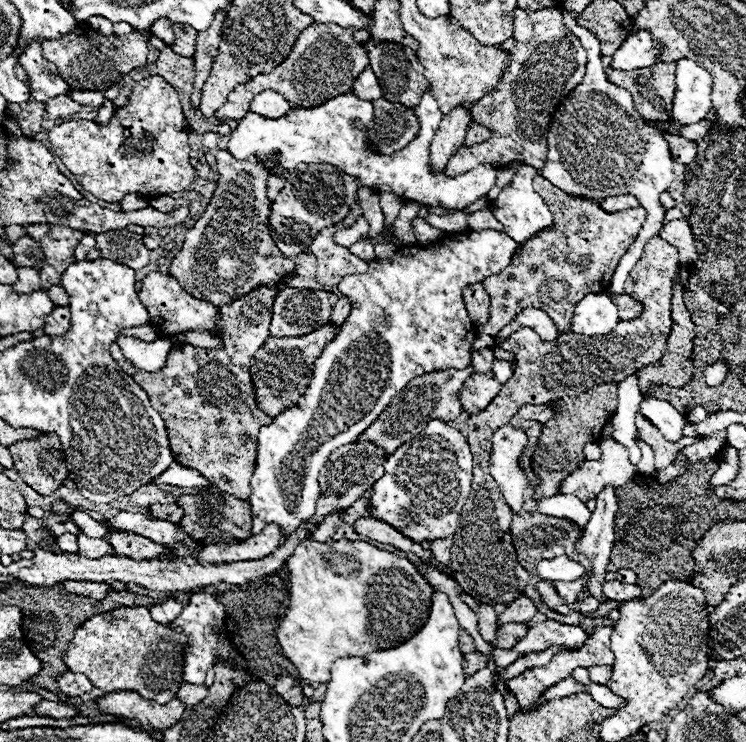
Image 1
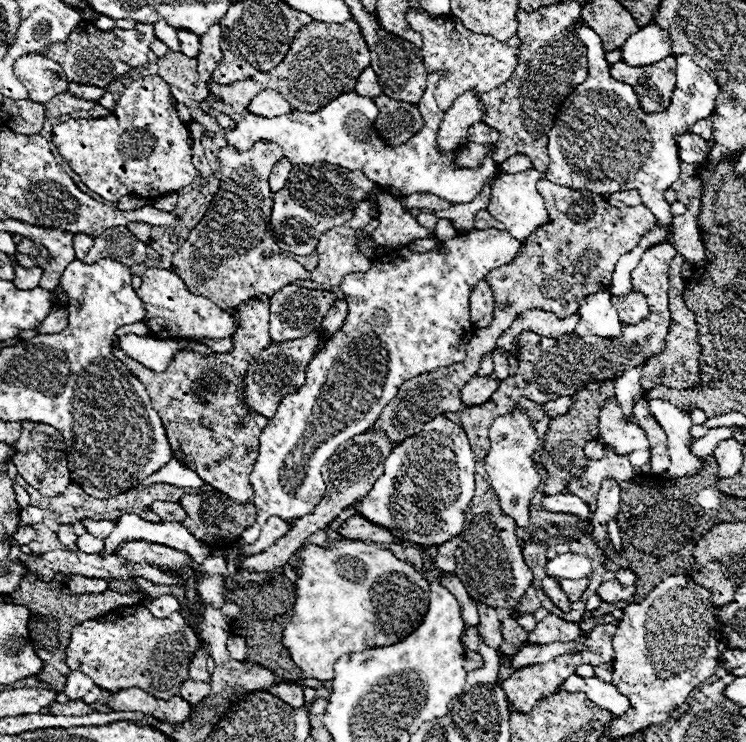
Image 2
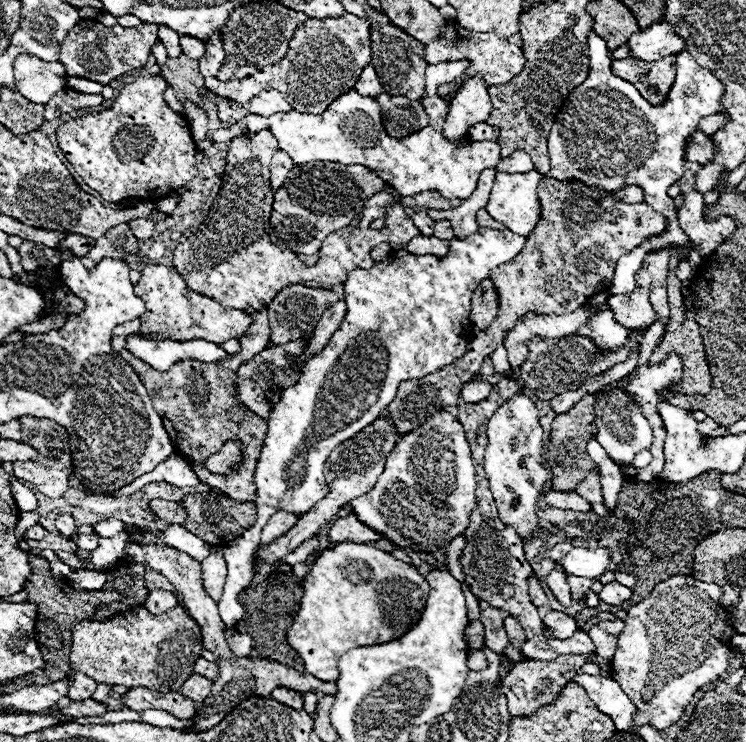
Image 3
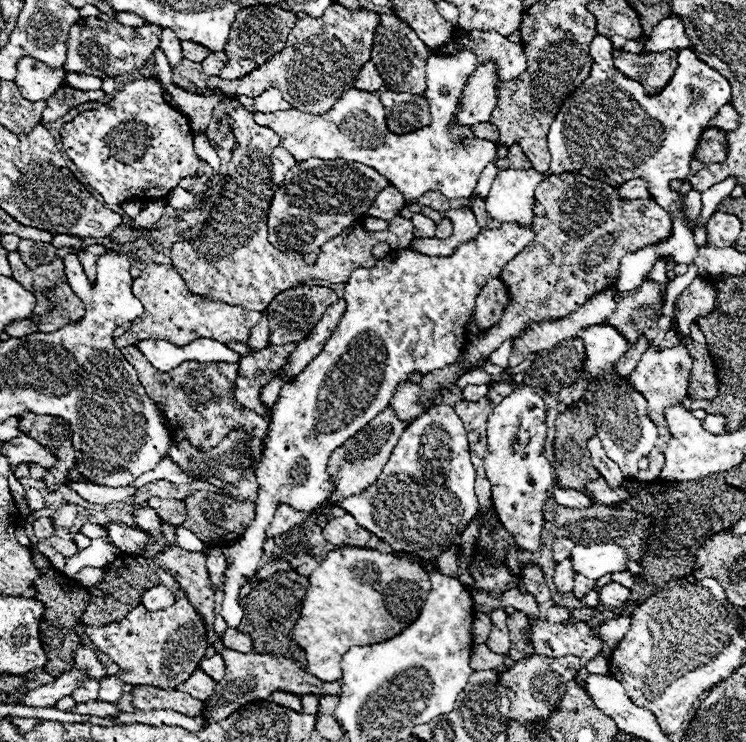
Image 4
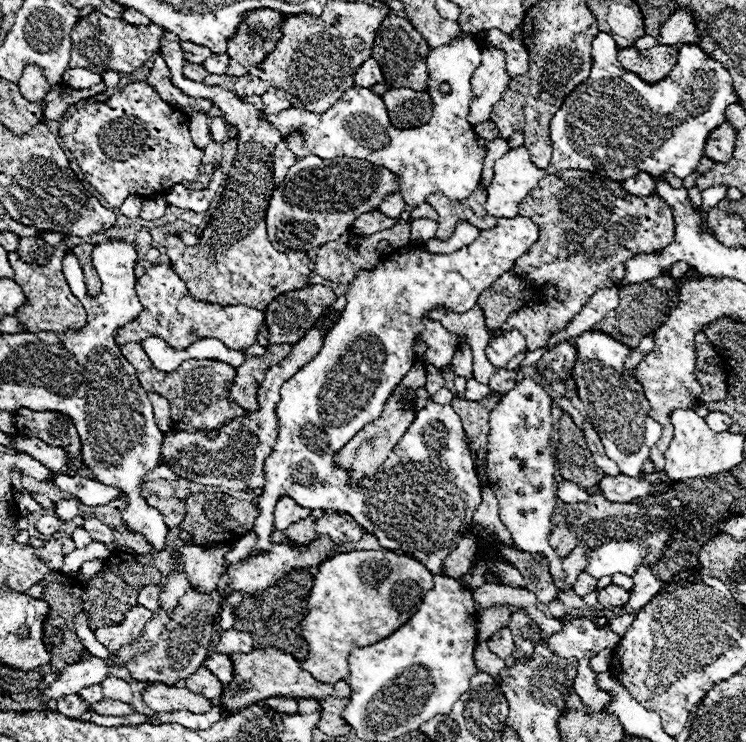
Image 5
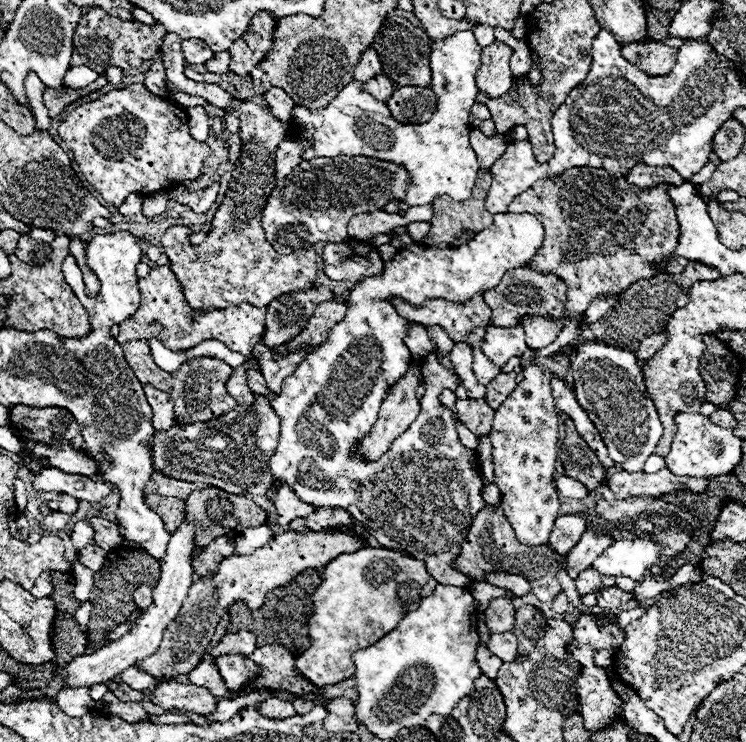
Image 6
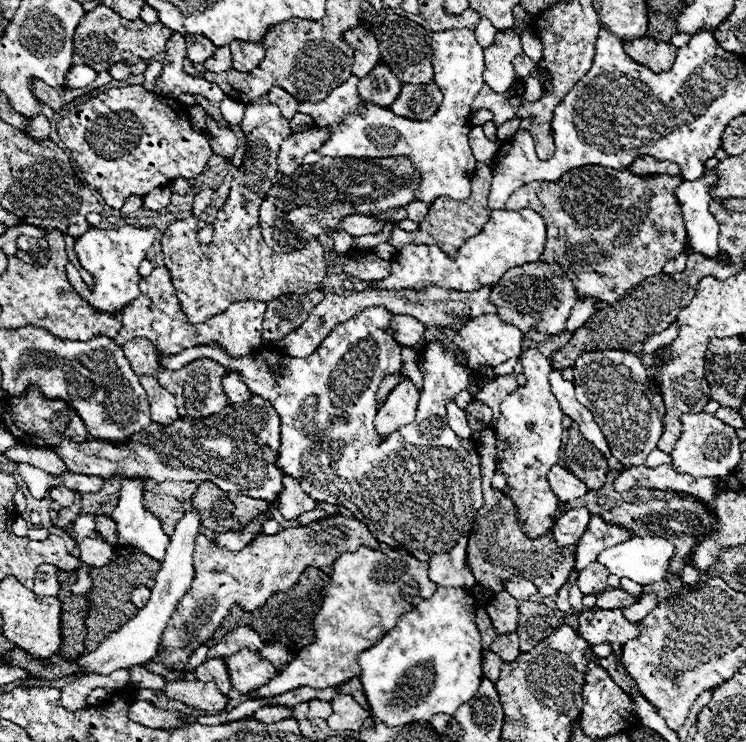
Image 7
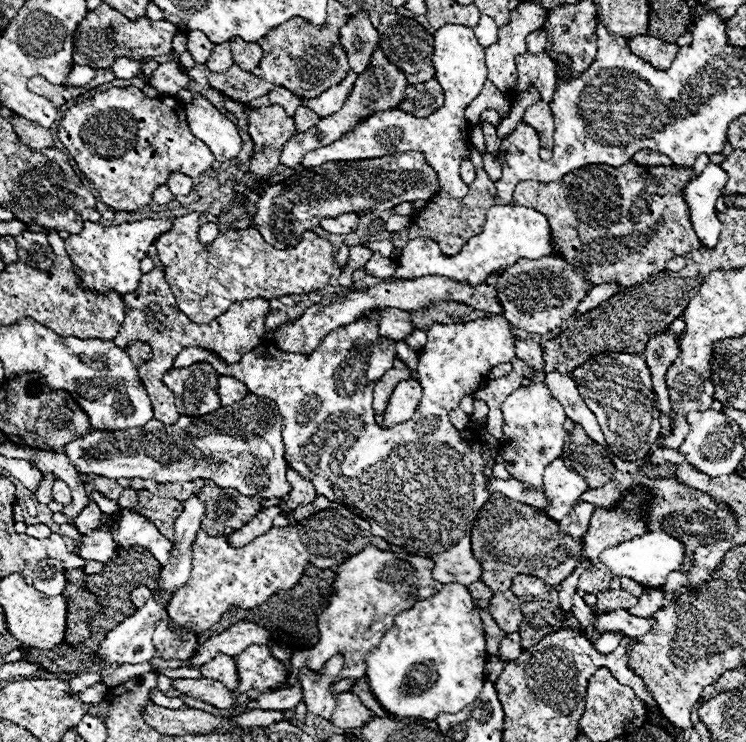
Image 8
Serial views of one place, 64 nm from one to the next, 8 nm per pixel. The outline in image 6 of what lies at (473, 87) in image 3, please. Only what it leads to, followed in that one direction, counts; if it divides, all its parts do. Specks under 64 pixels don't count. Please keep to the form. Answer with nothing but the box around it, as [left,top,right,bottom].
[470,40,514,128]

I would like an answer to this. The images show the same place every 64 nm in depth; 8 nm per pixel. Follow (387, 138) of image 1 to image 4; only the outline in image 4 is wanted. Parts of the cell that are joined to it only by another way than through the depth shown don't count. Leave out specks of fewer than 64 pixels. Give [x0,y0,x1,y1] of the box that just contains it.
[378,90,430,134]

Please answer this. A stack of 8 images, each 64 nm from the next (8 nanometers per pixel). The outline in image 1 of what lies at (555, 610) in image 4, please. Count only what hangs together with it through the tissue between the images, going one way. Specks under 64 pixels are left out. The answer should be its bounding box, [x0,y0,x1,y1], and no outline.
[492,620,588,674]

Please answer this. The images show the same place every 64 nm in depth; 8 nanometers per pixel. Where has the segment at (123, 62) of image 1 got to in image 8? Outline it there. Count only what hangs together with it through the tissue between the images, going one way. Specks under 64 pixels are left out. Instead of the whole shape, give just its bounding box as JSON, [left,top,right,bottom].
[74,4,178,70]

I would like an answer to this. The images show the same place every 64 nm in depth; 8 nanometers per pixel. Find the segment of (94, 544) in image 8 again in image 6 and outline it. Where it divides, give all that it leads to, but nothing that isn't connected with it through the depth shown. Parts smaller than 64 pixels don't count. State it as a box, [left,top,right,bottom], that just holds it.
[80,542,106,572]

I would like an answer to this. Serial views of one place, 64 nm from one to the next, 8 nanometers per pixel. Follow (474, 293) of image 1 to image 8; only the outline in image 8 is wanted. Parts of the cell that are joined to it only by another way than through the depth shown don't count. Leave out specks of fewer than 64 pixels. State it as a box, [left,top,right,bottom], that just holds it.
[496,256,588,334]

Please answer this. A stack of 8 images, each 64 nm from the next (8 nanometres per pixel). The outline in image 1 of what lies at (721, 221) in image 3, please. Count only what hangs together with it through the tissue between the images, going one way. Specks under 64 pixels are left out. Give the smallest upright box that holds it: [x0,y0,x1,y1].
[660,216,698,264]

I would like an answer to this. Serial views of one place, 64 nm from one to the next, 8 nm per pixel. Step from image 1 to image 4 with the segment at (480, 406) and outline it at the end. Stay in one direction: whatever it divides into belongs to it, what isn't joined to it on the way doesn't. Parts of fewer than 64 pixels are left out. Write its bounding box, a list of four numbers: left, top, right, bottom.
[462,384,488,402]

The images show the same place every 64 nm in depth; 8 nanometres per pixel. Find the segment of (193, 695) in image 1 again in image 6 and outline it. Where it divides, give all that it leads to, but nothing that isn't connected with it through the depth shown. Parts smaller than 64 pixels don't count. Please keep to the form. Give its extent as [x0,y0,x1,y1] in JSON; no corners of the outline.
[188,658,228,698]

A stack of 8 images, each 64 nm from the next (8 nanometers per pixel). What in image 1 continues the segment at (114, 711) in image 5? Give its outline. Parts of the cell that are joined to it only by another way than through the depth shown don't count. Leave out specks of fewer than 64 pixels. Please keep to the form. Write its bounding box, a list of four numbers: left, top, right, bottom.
[32,700,76,718]

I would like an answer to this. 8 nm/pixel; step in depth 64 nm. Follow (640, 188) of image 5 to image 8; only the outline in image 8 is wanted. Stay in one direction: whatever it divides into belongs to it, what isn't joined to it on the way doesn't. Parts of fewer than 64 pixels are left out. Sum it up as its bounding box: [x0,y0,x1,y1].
[634,150,674,168]

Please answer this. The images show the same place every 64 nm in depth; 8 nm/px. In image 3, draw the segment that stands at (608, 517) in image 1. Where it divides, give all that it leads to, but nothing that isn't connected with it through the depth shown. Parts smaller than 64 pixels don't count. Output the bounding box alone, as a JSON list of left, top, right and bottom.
[586,440,624,512]

